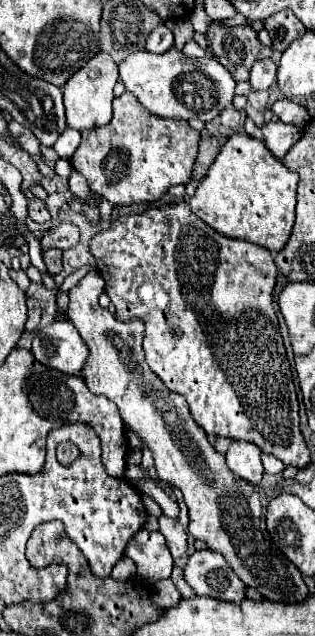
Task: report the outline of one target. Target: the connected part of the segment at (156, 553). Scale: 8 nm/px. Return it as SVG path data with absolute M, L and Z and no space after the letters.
M138 532L124 554L136 562L137 576L148 584L170 578L172 556L160 532Z

